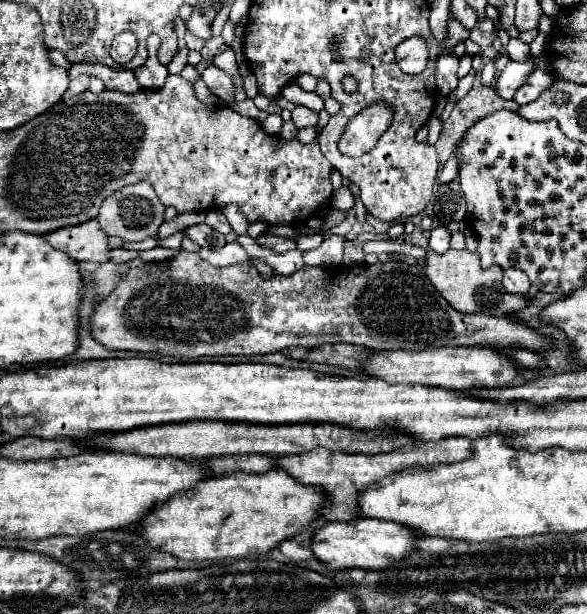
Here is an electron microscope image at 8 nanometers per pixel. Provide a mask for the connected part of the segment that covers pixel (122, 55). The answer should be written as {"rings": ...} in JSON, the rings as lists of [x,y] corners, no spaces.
{"rings":[[[120,33],[110,49],[112,59],[116,59],[116,63],[128,63],[134,55],[136,55],[136,37],[132,33]]]}

